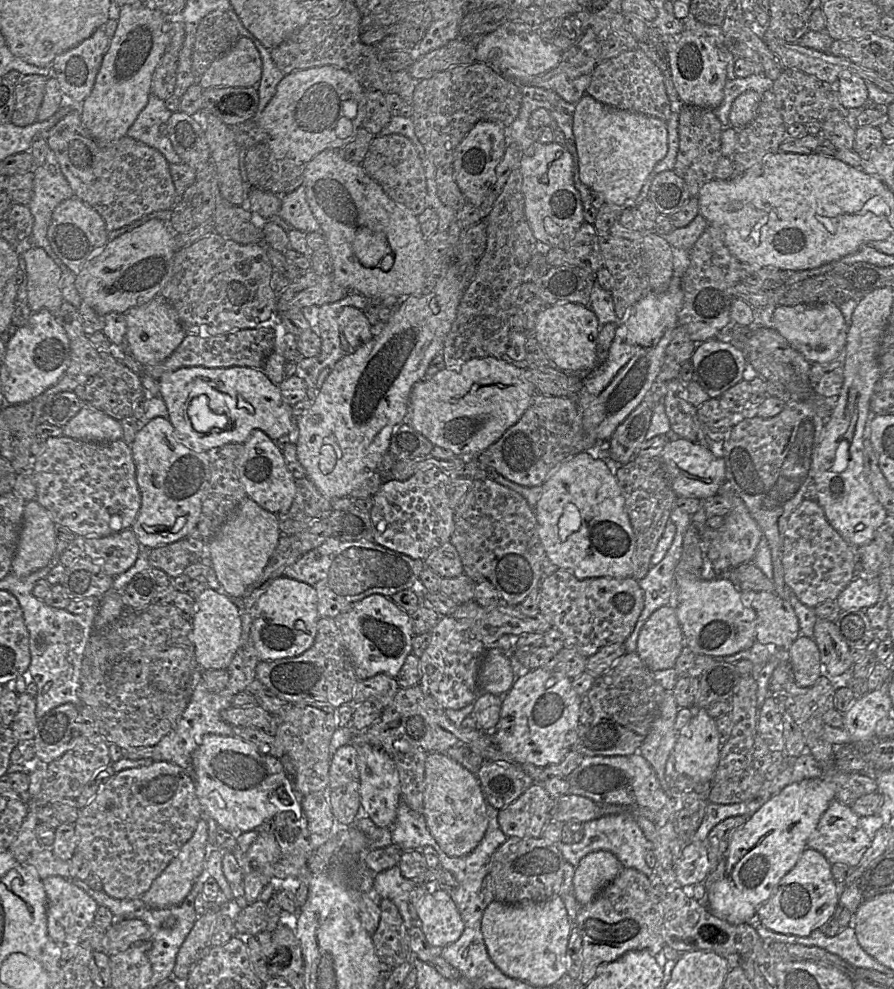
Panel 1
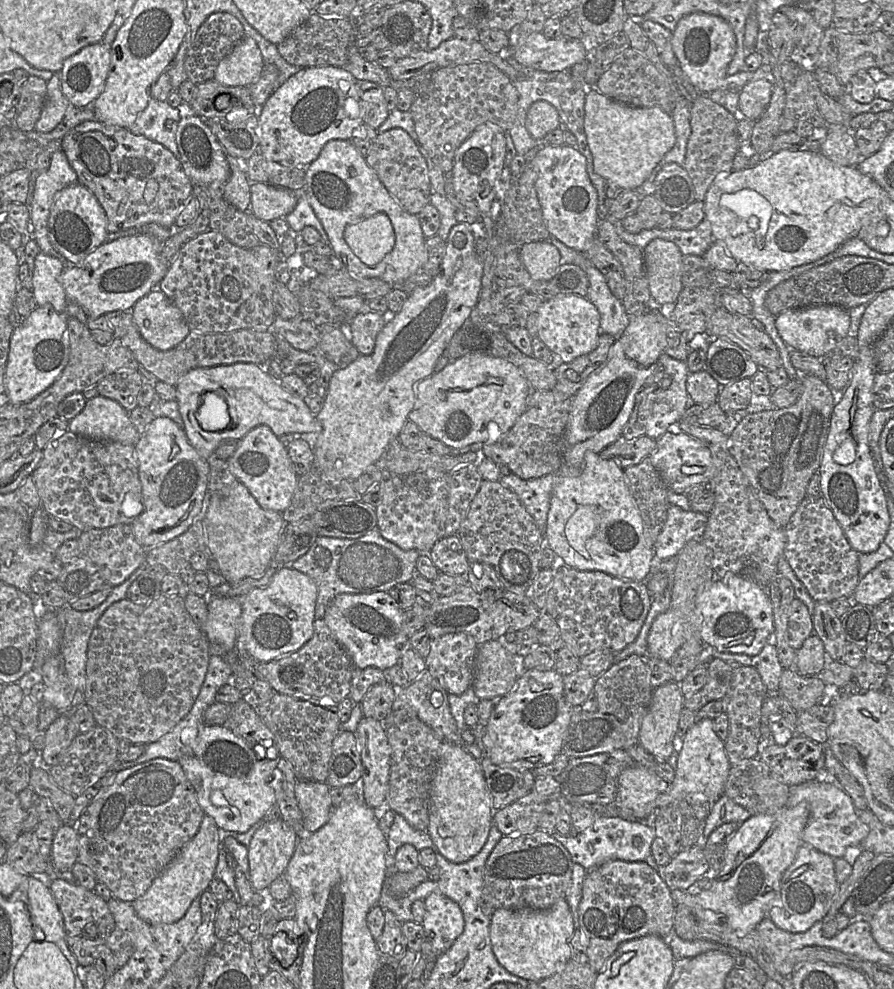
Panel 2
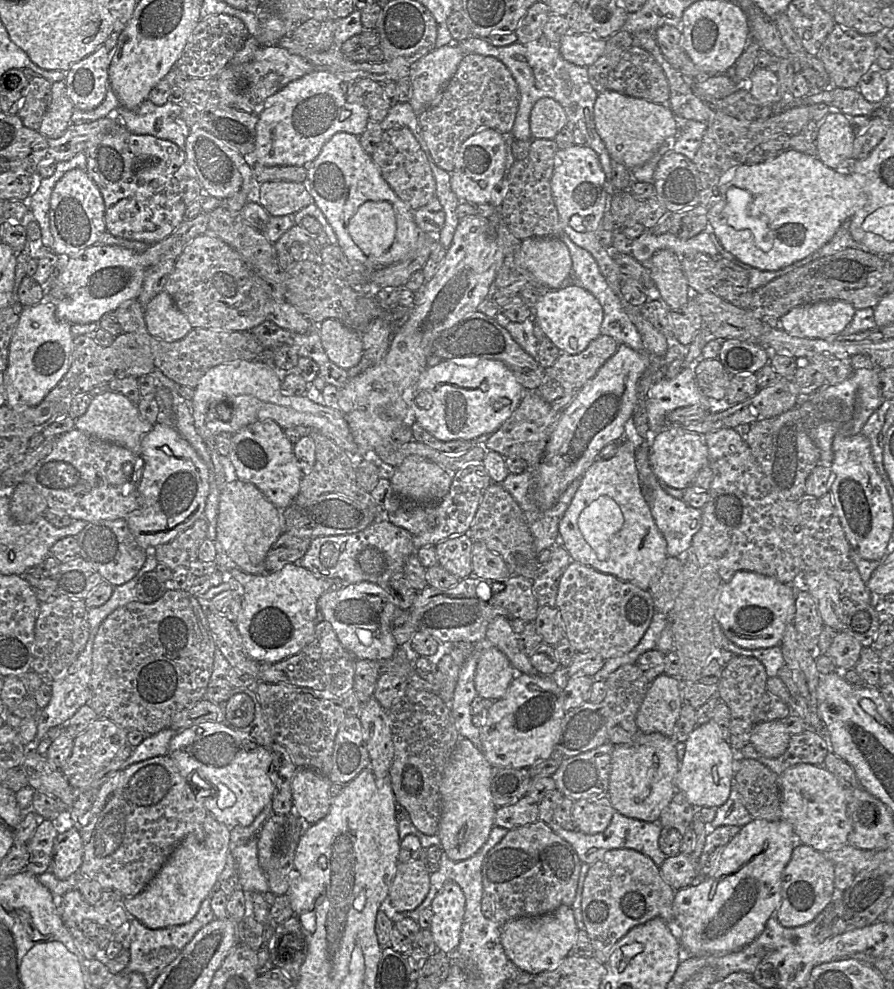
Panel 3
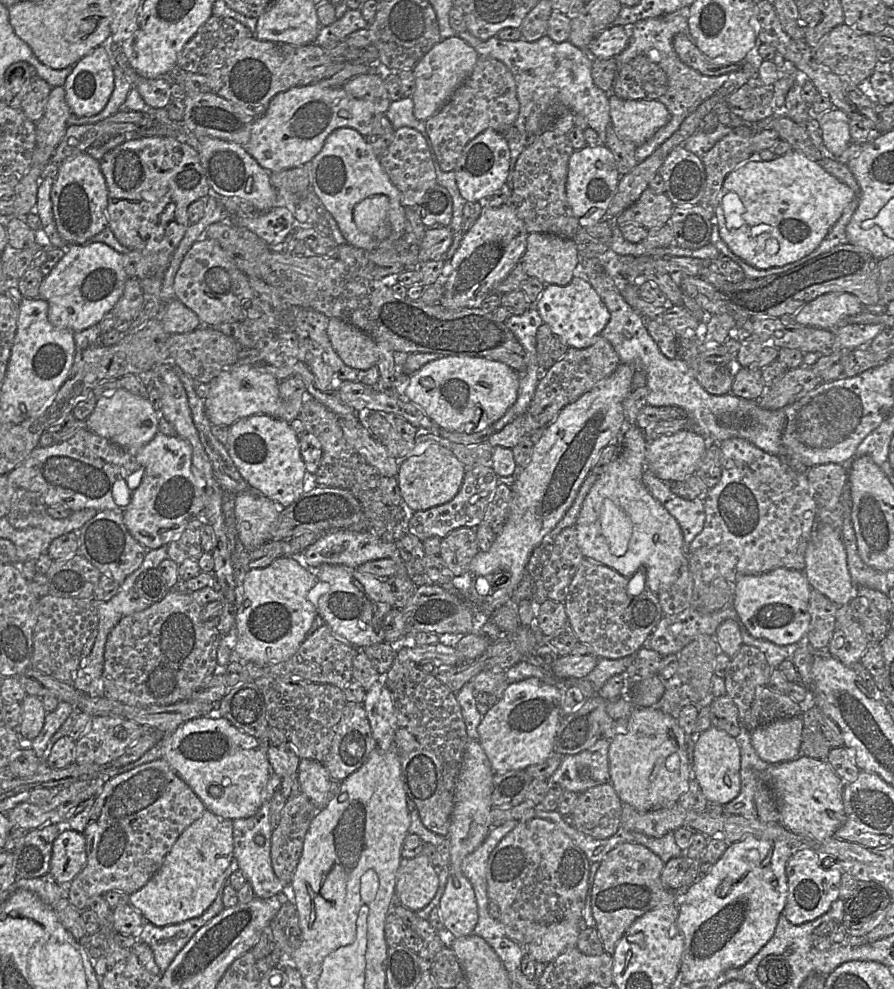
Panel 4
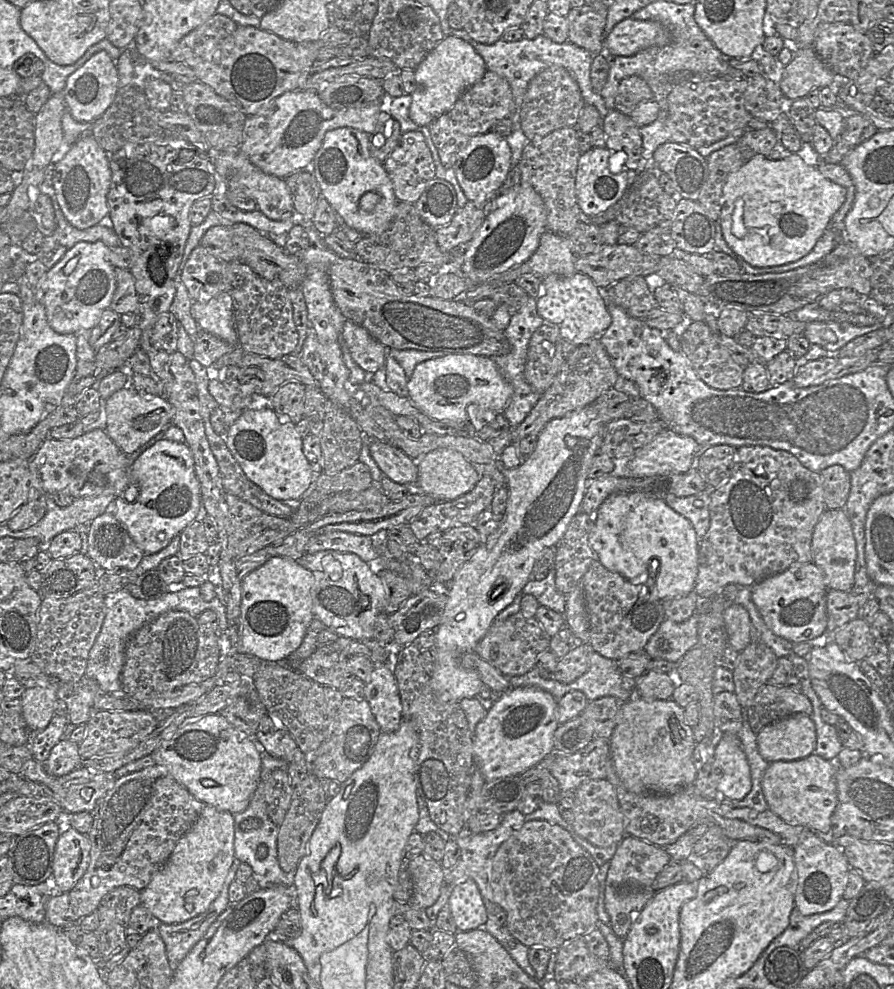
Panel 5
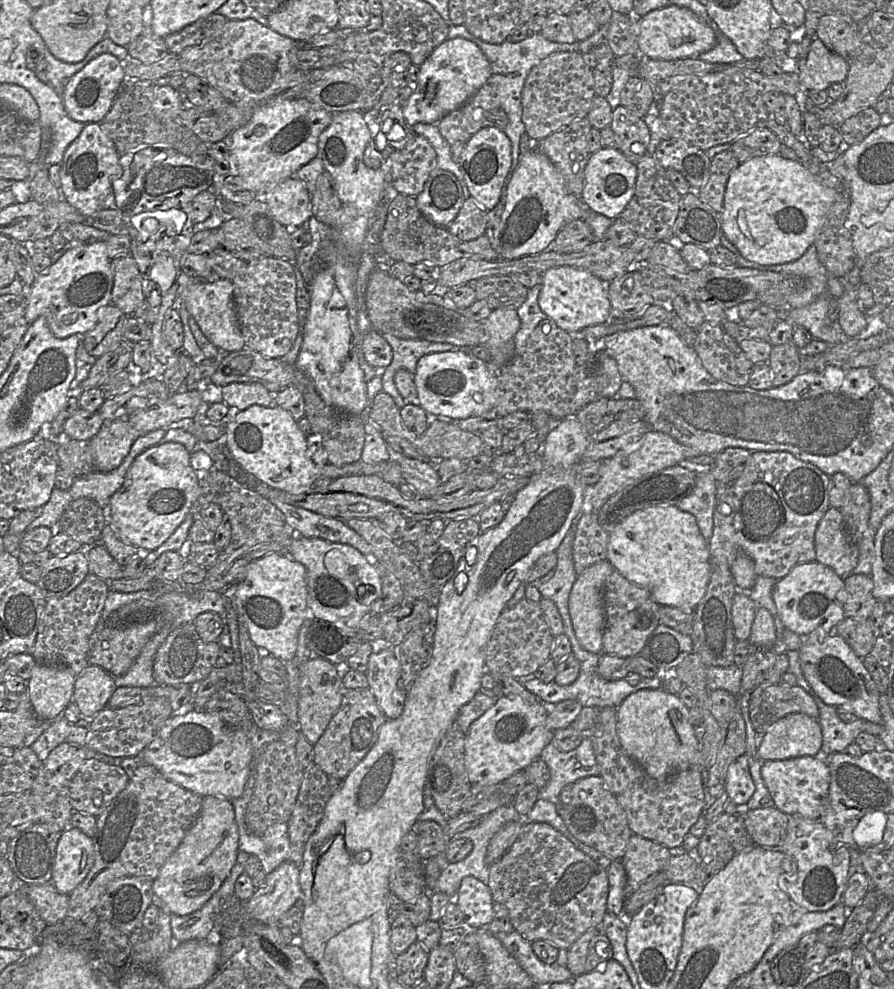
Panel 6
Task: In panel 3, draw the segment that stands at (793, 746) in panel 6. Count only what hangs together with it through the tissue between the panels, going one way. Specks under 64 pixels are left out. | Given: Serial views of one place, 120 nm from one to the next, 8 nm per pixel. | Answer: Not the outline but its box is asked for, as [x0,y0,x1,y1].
[750,721,791,758]

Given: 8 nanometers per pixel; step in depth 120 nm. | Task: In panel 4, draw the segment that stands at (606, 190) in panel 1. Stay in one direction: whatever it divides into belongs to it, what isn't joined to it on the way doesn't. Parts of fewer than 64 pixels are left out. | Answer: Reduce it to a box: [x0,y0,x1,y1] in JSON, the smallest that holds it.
[608,94,670,147]

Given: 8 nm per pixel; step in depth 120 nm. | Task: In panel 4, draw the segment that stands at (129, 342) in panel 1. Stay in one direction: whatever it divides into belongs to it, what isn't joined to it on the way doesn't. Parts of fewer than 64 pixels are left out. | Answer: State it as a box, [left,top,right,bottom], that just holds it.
[158,298,202,335]

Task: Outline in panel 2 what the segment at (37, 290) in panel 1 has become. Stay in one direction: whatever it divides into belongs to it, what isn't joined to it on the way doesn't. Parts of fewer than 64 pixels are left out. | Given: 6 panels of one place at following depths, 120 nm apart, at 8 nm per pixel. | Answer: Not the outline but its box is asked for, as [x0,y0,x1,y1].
[32,251,68,314]

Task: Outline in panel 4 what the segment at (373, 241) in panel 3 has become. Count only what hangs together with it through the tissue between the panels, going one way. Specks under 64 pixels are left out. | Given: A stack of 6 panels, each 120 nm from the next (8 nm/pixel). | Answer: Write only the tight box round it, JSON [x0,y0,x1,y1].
[353,194,391,240]

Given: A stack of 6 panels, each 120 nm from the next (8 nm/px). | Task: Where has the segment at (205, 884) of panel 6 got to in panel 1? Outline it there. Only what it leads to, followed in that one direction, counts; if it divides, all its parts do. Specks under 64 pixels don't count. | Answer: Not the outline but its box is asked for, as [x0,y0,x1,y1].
[139,819,208,908]

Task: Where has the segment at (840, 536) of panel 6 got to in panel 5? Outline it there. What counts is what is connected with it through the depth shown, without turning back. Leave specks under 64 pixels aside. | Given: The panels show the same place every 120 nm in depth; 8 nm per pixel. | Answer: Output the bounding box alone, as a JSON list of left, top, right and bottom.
[811,509,857,589]

